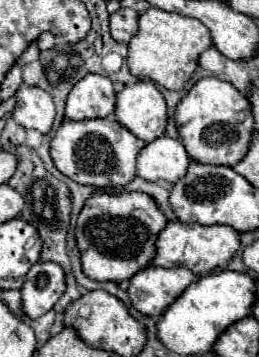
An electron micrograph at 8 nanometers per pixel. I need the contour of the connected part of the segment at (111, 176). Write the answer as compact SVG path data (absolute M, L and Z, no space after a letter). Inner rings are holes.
M113 117L71 121L63 119L59 131L51 139L51 159L55 167L69 179L91 187L121 187L135 177L137 153L145 143L127 131Z

